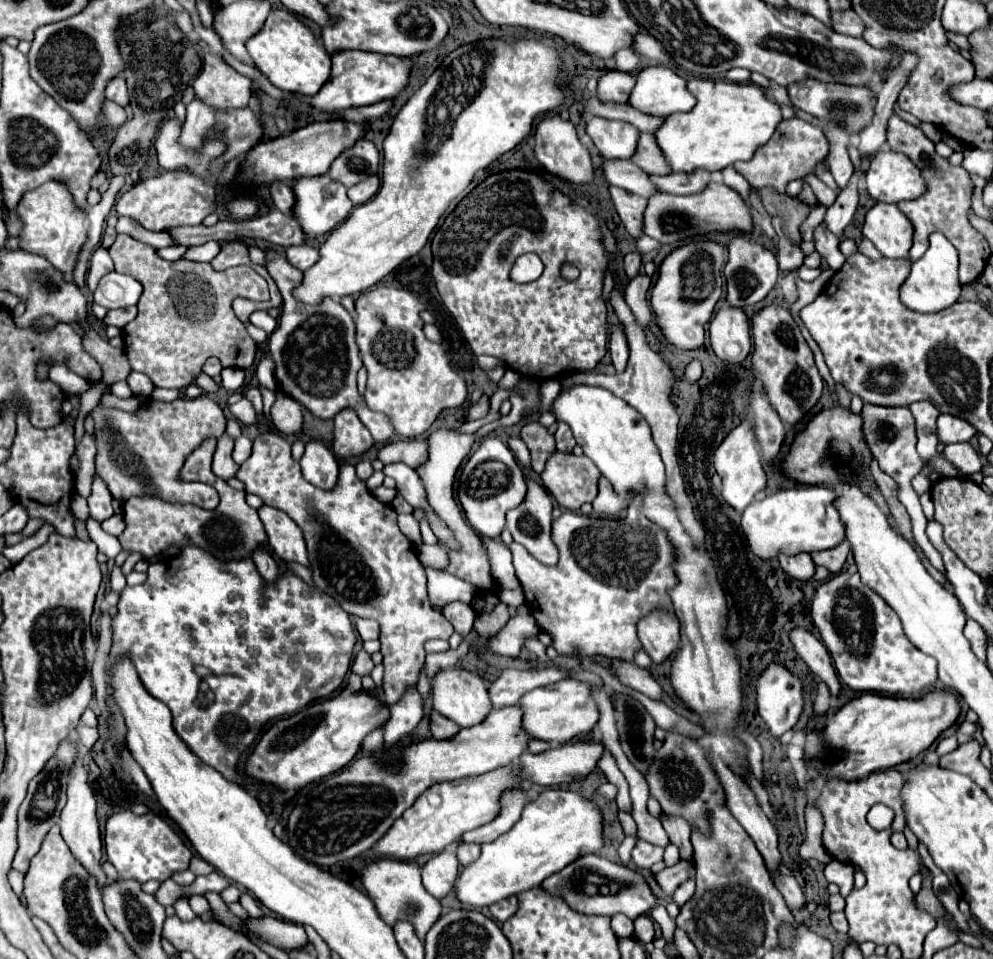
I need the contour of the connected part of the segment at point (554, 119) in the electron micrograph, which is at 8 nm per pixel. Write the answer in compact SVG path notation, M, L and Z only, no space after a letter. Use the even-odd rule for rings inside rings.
M545 116L539 124L537 124L537 132L535 132L535 158L539 160L539 164L553 176L565 178L577 186L585 186L591 184L595 178L595 168L591 162L591 154L587 148L581 146L579 138L577 138L577 130L571 122L559 118L559 116Z

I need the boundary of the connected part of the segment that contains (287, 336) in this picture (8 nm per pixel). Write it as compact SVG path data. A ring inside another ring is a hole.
M267 250L265 268L277 282L283 296L279 326L269 336L267 344L267 350L275 362L277 388L321 420L333 420L343 408L351 408L357 412L363 426L367 426L375 442L385 444L391 440L395 436L395 428L389 416L369 410L357 390L357 370L363 364L355 344L355 322L351 314L337 300L323 300L323 304L315 306L299 304L293 296L293 290L301 284L303 272L293 268L279 252Z

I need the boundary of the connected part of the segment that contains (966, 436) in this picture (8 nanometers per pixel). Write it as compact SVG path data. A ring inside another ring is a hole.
M941 414L937 426L939 426L939 440L943 444L969 442L977 434L975 426L967 424L967 420L959 420L957 416L949 416L949 414Z

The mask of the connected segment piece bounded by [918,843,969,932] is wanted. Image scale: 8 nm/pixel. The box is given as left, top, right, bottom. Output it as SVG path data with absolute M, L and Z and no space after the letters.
M919 843L918 852L923 862L925 862L927 870L933 874L933 892L935 892L935 896L937 896L937 898L945 904L945 908L955 916L955 922L957 922L965 932L969 932L967 918L961 914L961 910L959 910L959 906L957 906L957 904L959 904L959 896L953 892L949 878L945 876L945 872L943 872L941 868L935 866L935 862L933 862L933 858L931 858L924 844Z

